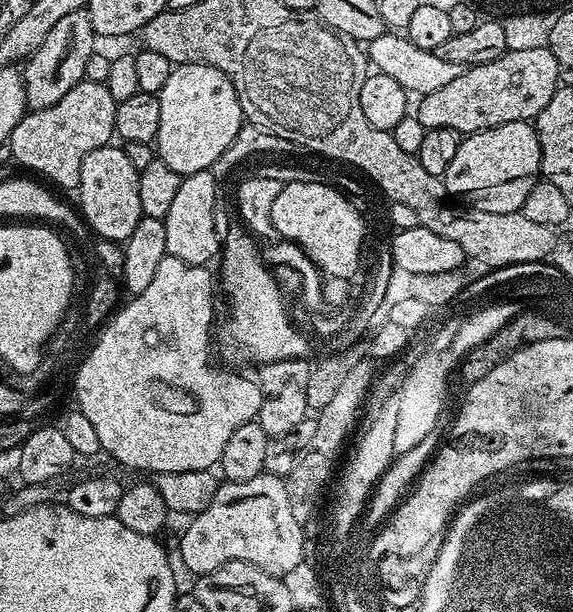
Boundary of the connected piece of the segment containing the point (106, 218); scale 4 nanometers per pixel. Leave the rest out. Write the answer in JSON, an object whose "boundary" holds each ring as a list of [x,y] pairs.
{"boundary":[[[114,146],[92,149],[92,153],[84,157],[80,165],[80,181],[76,194],[79,203],[77,206],[89,230],[98,239],[111,239],[114,243],[122,243],[132,237],[132,229],[136,229],[143,213],[140,209],[139,171],[134,168],[132,161],[128,161],[125,150],[121,146]]]}

